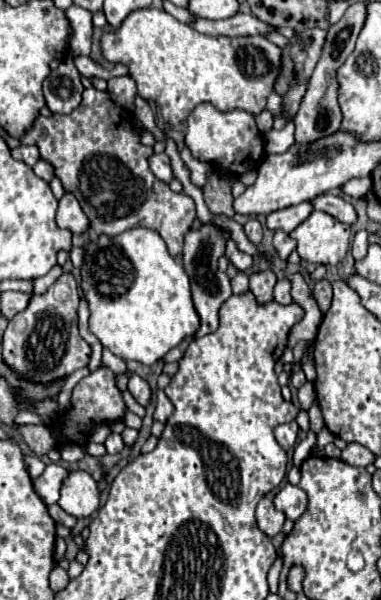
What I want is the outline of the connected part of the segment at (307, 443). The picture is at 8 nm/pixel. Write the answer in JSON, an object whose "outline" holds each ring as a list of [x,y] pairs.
{"outline":[[[308,431],[306,438],[301,441],[294,449],[293,463],[300,467],[309,456],[311,449],[316,445],[316,434]]]}

